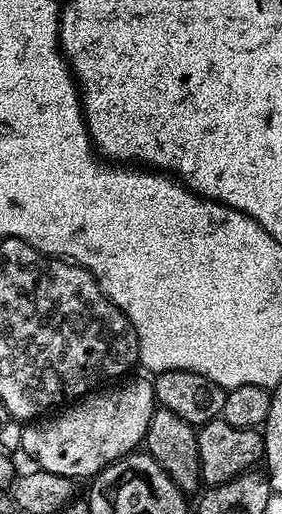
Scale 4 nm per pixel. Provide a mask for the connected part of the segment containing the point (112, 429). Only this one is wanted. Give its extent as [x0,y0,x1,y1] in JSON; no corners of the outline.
[38,378,156,477]

